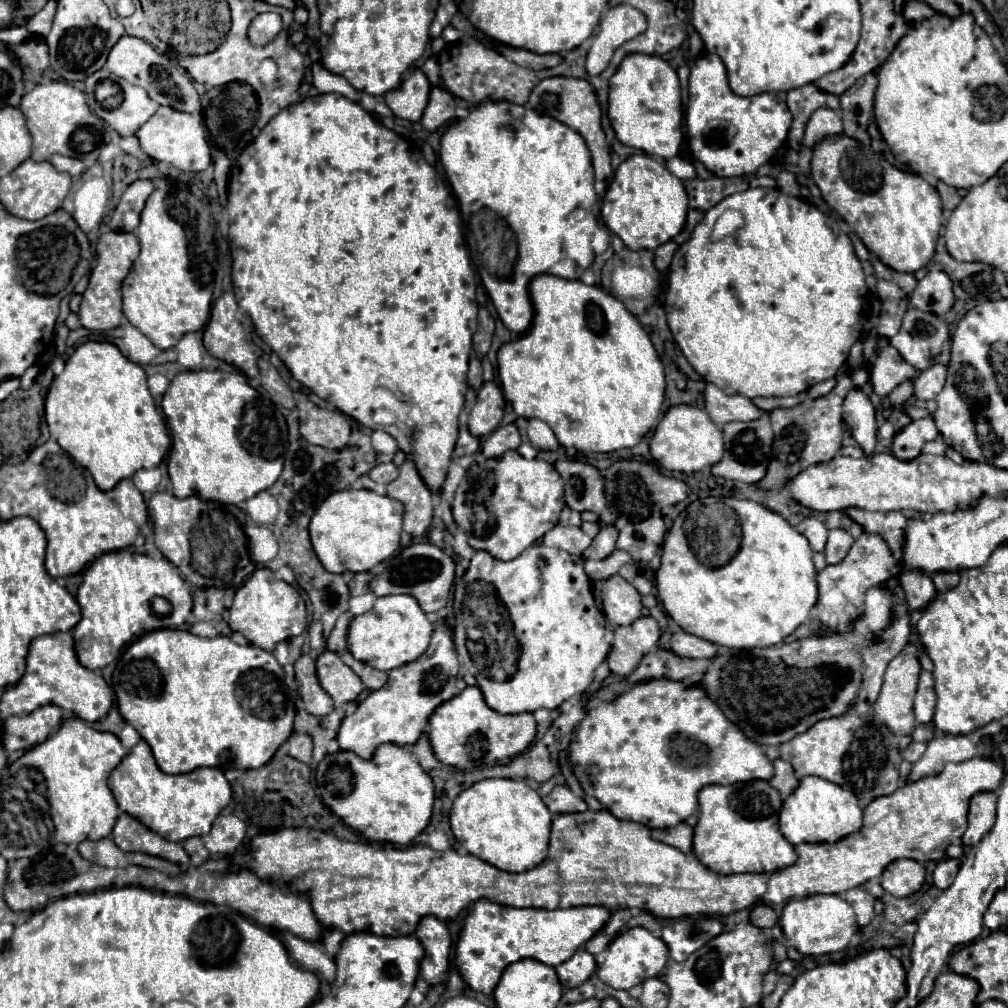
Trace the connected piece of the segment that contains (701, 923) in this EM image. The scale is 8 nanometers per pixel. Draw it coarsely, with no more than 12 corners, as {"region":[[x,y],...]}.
{"region":[[691,916],[661,930],[675,962],[723,932],[711,916]]}

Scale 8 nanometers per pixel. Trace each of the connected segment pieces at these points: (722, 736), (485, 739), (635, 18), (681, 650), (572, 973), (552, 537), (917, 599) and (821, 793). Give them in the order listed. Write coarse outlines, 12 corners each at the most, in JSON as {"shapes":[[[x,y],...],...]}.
{"shapes":[[[701,688],[593,708],[575,776],[619,820],[671,828],[709,784],[771,780]],[[467,686],[431,716],[443,764],[469,772],[534,742],[533,714],[497,714]],[[627,4],[607,8],[589,40],[585,72],[601,74],[621,44],[645,30]],[[677,632],[671,652],[681,658],[715,658],[713,644]],[[577,950],[555,970],[565,988],[589,980],[595,960]],[[559,524],[543,536],[543,544],[581,554],[591,536],[581,528]],[[901,566],[899,584],[909,610],[937,596],[925,572]],[[807,776],[785,800],[793,844],[837,842],[863,826],[855,794]]]}

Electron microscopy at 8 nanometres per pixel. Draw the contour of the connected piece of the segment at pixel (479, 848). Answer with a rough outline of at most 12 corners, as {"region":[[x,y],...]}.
{"region":[[485,778],[449,822],[469,854],[527,872],[552,814],[527,780]]}

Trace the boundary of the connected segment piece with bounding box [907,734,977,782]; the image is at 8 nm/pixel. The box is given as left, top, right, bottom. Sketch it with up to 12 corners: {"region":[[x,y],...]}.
{"region":[[935,736],[907,782],[977,754],[969,736]]}

